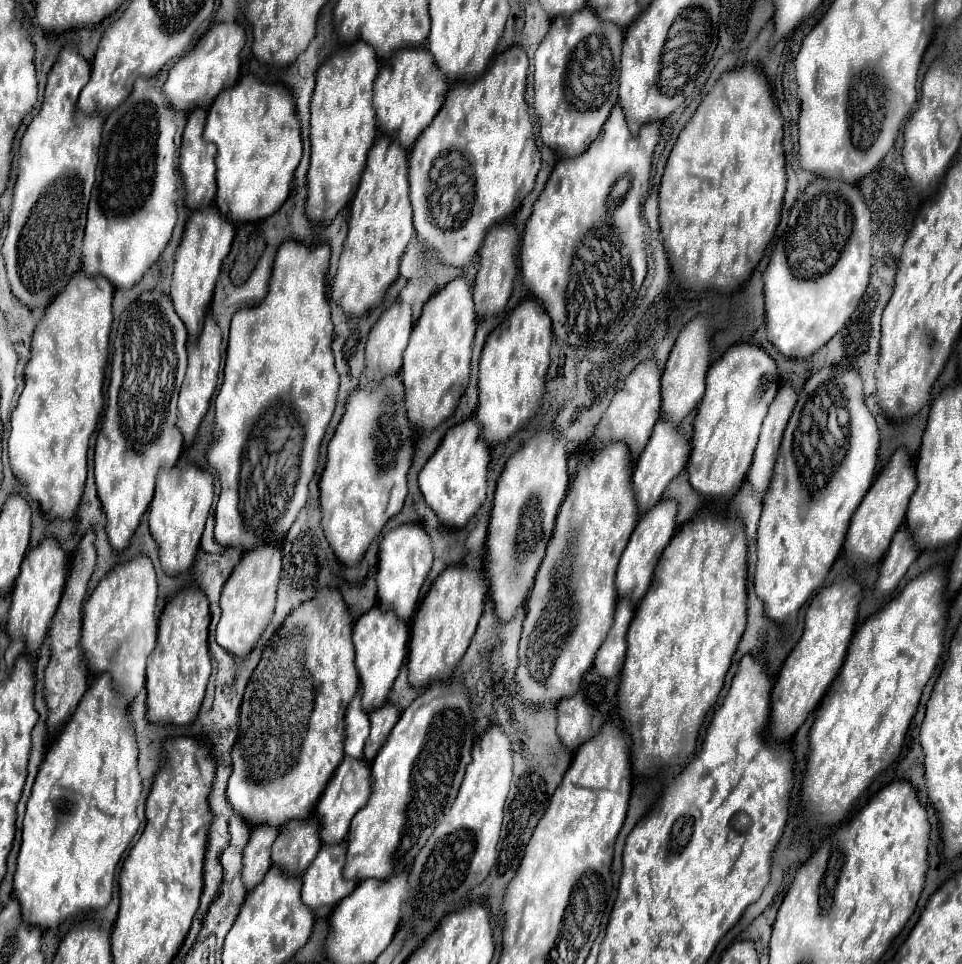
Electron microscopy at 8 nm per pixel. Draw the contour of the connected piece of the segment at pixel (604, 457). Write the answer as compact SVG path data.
M605 444L601 452L593 452L589 460L577 464L573 482L559 508L545 558L535 576L535 586L527 598L527 616L519 642L519 668L515 674L517 694L527 704L557 704L563 696L573 696L581 676L593 664L599 646L613 626L613 612L617 604L615 568L639 520L631 488L631 474L629 448L625 448L625 444Z

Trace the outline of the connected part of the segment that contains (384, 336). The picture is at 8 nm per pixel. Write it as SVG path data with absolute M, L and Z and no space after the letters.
M393 302L369 332L365 346L365 376L381 380L401 370L401 356L413 328L409 304Z

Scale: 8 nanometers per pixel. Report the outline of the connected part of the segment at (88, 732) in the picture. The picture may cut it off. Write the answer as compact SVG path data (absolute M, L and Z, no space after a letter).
M101 674L89 684L89 692L81 698L77 712L47 750L33 784L33 794L27 802L23 840L13 882L13 892L27 924L43 930L49 926L57 928L73 912L89 908L101 910L109 904L117 862L139 828L135 816L135 806L141 794L137 756L139 748L129 718L129 700L125 700L125 696L113 686L109 674Z

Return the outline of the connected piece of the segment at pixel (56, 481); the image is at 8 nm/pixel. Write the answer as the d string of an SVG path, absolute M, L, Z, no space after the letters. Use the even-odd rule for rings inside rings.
M77 272L63 292L47 306L47 312L39 320L31 340L31 360L25 366L25 388L19 396L19 404L11 414L9 436L9 462L15 476L27 486L31 500L39 502L51 518L71 518L83 494L87 476L87 448L89 438L97 426L99 412L103 408L103 378L109 354L111 332L111 300L113 286L103 276L85 276Z

